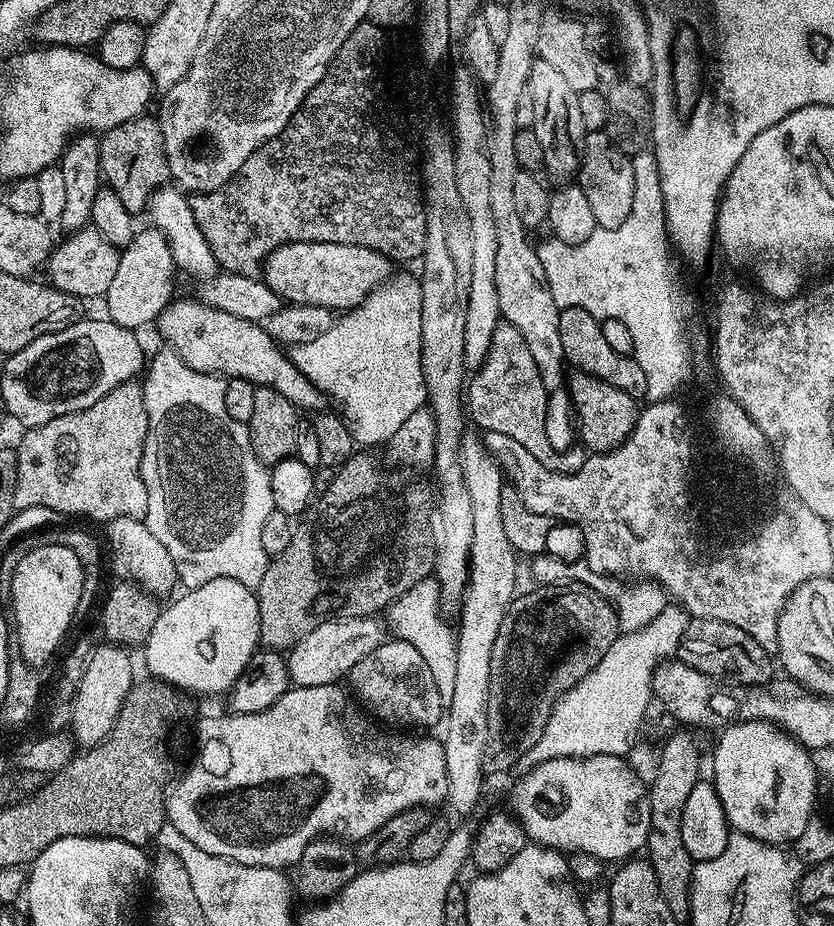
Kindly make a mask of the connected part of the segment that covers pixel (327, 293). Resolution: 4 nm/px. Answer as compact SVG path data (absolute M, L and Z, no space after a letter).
M294 242L280 244L264 260L262 279L278 294L281 301L289 304L322 306L332 309L333 313L343 314L349 308L357 308L375 290L393 279L393 261L366 246L350 246L338 242Z

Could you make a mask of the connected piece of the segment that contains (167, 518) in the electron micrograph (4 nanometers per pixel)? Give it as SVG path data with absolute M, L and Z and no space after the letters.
M164 346L161 349L161 352L153 360L151 357L146 368L146 375L142 380L144 406L148 419L148 433L144 439L142 466L140 467L140 477L144 480L146 494L148 495L148 509L142 519L148 525L150 533L154 534L155 538L158 538L158 541L166 546L167 553L173 558L179 583L184 584L185 589L197 588L206 582L214 582L214 578L234 578L238 582L242 582L242 586L254 590L262 582L262 574L266 574L266 566L270 559L266 550L262 550L262 525L266 522L266 518L270 518L270 514L274 510L274 494L270 494L269 469L262 466L260 460L254 454L252 440L248 436L247 424L234 422L234 418L230 418L230 414L226 414L225 377L211 372L194 370L172 348Z

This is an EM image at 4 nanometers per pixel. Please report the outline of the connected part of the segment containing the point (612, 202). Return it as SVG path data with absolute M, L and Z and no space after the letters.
M601 130L585 135L578 183L594 209L597 228L614 230L630 218L630 206L634 206L634 166L631 159L619 152L614 142L610 142L607 132Z

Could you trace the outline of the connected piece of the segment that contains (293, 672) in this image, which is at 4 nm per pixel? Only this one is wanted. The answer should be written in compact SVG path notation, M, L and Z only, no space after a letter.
M340 616L337 620L327 620L322 622L322 626L310 630L310 634L306 634L306 638L302 638L302 642L295 644L287 653L288 673L292 684L297 688L305 688L306 686L326 686L343 681L343 676L345 679L354 665L362 662L362 658L371 656L374 650L378 650L385 643L385 625L383 623L380 625L378 621L376 616Z

